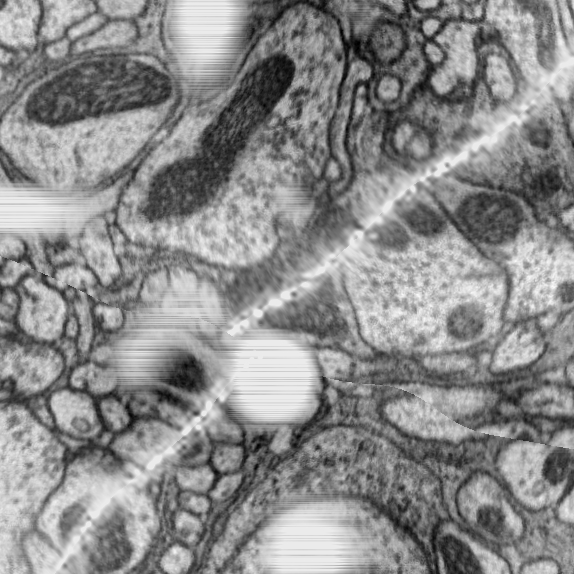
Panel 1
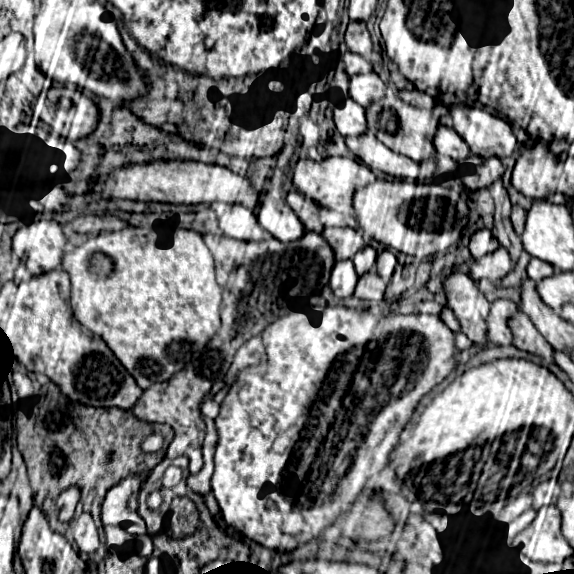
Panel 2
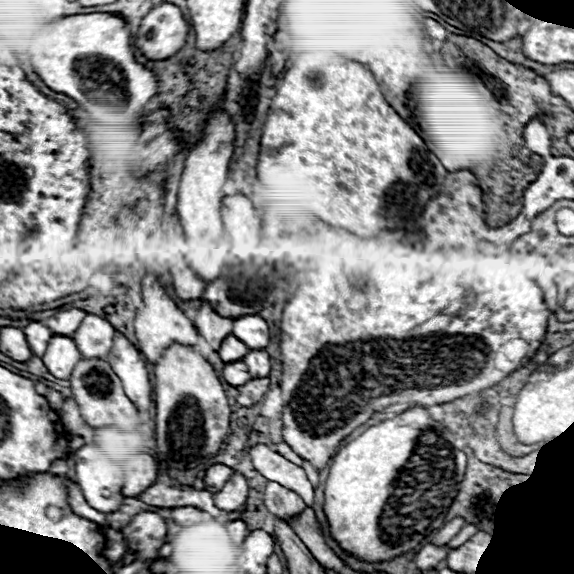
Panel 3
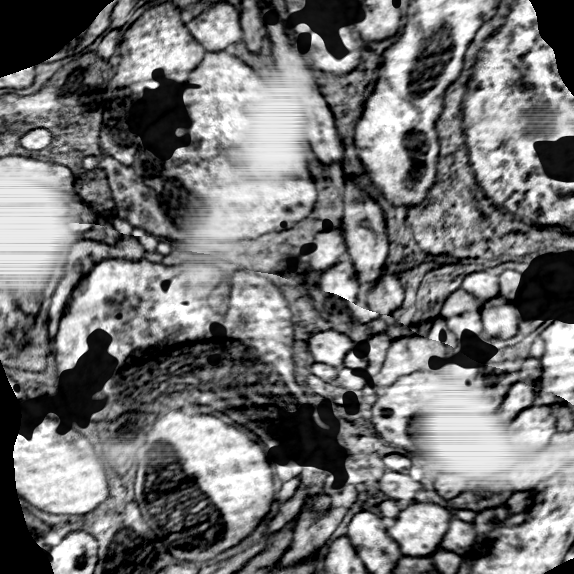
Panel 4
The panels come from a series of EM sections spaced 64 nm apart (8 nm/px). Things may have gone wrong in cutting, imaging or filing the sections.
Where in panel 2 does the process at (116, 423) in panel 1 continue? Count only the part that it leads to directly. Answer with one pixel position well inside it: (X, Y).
(445, 141)

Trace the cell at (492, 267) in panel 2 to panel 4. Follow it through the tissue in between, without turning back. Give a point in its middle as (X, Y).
(400, 486)

